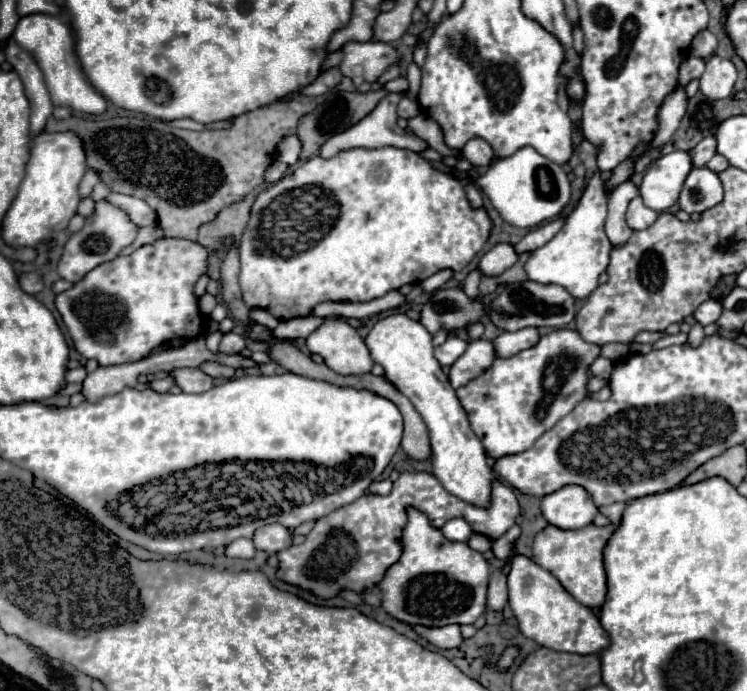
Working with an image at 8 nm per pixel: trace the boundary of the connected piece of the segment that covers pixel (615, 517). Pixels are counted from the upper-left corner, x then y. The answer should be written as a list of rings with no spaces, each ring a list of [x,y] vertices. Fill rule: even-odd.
[[[614,502],[614,504],[610,504],[610,506],[600,506],[600,512],[602,512],[606,518],[610,518],[610,522],[612,522],[614,526],[620,526],[624,508],[626,508],[626,502]]]

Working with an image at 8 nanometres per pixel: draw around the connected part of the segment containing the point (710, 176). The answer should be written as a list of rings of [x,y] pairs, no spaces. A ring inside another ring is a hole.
[[[692,168],[688,178],[684,180],[682,192],[680,192],[680,210],[694,214],[694,212],[706,212],[720,204],[724,198],[724,188],[716,172],[710,168]]]

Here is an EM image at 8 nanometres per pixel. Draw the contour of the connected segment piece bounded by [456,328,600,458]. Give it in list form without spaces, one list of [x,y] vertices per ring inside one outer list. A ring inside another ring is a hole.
[[[560,328],[544,334],[538,344],[494,364],[456,390],[474,434],[494,458],[528,450],[546,430],[564,418],[588,394],[588,372],[600,346],[586,342],[578,330]]]

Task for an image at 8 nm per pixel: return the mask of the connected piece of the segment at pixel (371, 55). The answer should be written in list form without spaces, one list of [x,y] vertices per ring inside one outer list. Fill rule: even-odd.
[[[348,42],[344,44],[344,60],[340,70],[350,76],[356,86],[376,82],[392,64],[400,64],[400,54],[386,42]]]

